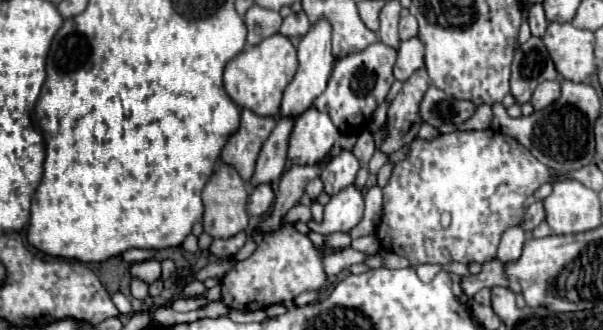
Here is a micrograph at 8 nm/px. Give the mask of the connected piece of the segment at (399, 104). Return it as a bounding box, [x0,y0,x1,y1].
[380,68,430,154]

